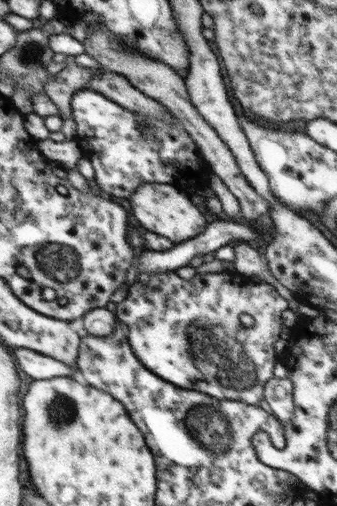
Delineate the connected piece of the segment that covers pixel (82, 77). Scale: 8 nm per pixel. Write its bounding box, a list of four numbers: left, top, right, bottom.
[46,59,103,120]

